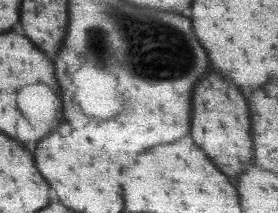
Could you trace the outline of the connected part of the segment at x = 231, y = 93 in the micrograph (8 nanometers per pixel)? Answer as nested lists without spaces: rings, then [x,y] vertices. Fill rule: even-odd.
[[[214,72],[204,76],[195,84],[191,95],[192,140],[194,144],[226,174],[228,178],[240,176],[252,160],[252,142],[250,142],[250,112],[246,108],[240,92]],[[202,126],[202,128],[200,128]]]

